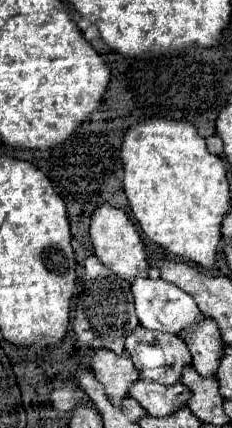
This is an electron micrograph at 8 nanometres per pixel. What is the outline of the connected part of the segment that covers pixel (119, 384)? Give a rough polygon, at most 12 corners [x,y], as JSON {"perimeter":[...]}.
{"perimeter":[[93,352],[91,370],[109,400],[123,408],[139,380],[129,354]]}

